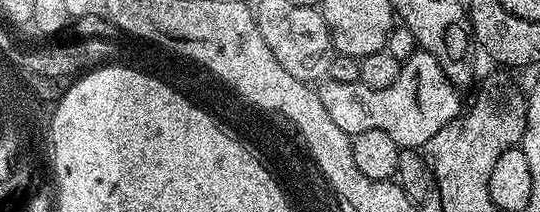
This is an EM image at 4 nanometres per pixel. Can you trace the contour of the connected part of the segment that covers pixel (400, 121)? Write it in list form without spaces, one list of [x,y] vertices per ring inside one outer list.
[[[417,48],[409,59],[404,59],[398,78],[390,87],[373,88],[362,81],[355,84],[339,84],[328,80],[320,83],[317,95],[323,100],[323,108],[338,128],[350,136],[359,132],[387,132],[391,140],[402,148],[424,148],[427,140],[463,110],[458,87],[443,72],[439,60],[427,51]]]

